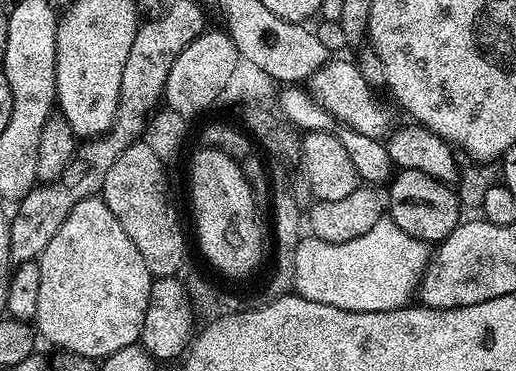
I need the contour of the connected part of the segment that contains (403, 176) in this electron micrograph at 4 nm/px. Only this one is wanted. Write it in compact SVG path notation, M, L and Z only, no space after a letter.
M402 169L388 182L387 188L388 220L396 223L415 239L426 243L440 243L463 220L461 205L453 194L454 190L442 181L431 179L431 175L423 175L423 171Z

